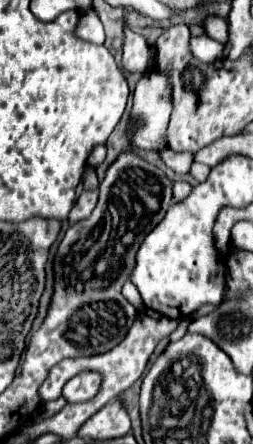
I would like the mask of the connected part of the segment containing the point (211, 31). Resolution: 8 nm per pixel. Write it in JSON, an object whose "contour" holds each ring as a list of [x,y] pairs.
{"contour":[[[206,16],[202,20],[202,28],[208,36],[212,36],[214,40],[218,42],[226,42],[226,34],[228,34],[228,26],[226,26],[226,20],[220,18],[220,16]]]}

